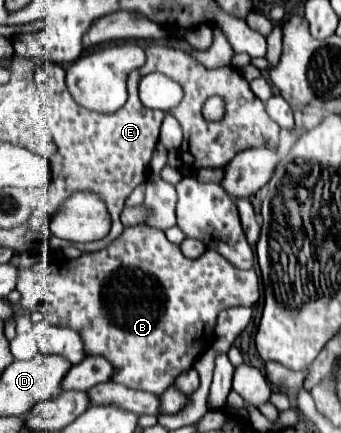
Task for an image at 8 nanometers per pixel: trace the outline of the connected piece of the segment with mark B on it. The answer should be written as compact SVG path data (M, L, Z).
M135 225L135 227L127 227L123 231L121 237L117 237L115 243L111 243L107 249L103 251L95 251L95 253L83 253L79 259L61 259L57 263L35 263L29 269L19 271L19 279L17 279L17 291L21 293L21 307L25 311L39 311L43 315L41 321L47 321L51 325L67 325L71 329L75 329L83 341L87 341L87 355L103 355L107 357L113 365L115 365L115 373L111 375L111 381L115 383L123 383L131 389L147 389L149 393L163 393L179 373L187 371L193 367L193 363L197 361L197 357L203 355L203 351L215 341L215 325L217 325L217 317L221 311L231 309L231 307L253 307L259 301L261 293L259 287L259 277L253 269L237 269L235 265L231 265L221 253L217 253L215 249L207 249L203 253L203 257L199 259L187 259L181 249L177 245L173 245L171 241L167 241L165 233L159 229L147 229L147 225Z

